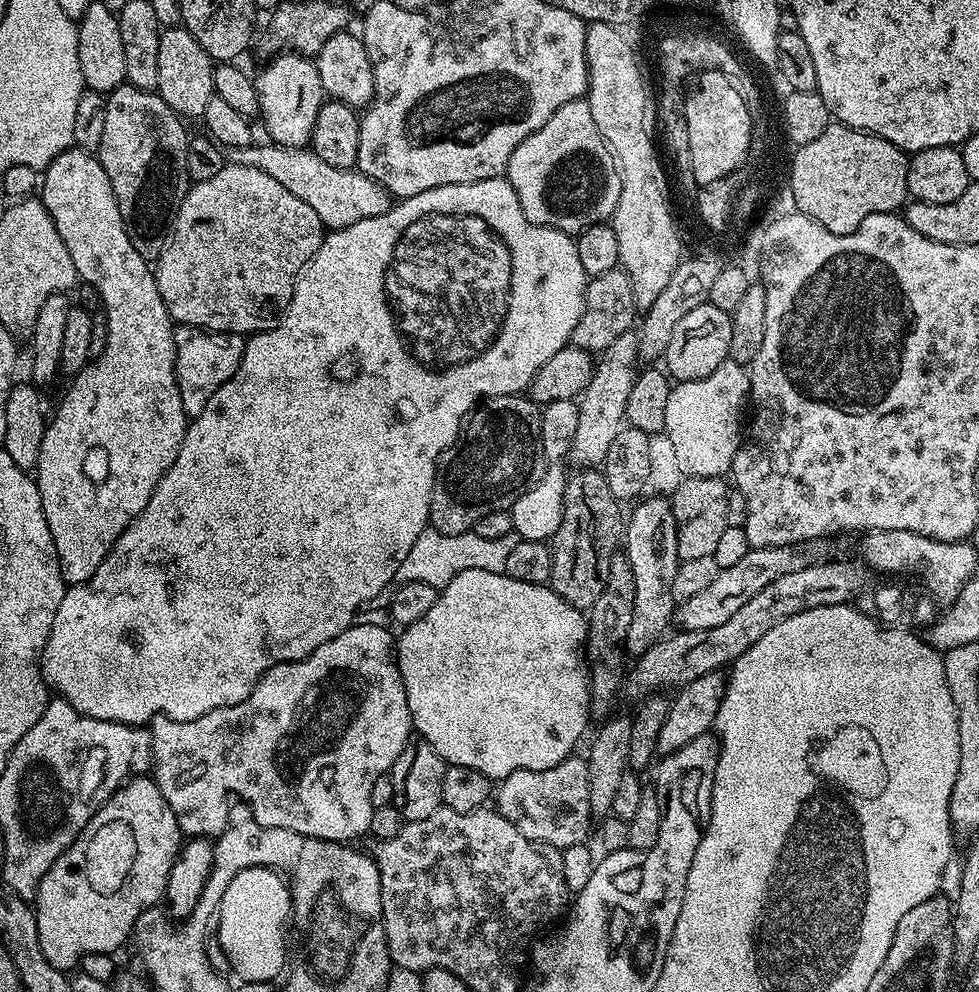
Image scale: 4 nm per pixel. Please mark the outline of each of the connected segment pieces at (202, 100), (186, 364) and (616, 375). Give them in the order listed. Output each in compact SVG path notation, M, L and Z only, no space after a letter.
M168 26L161 31L158 42L158 86L155 91L181 118L203 117L206 102L214 95L214 62L198 46L198 38L182 26Z
M180 326L176 333L176 381L182 406L189 418L202 414L206 402L214 398L214 390L235 374L244 353L244 340L236 334L209 332L203 328Z
M632 330L622 334L622 338L614 338L614 342L610 342L610 346L599 353L590 382L579 401L578 430L570 453L570 460L581 469L603 465L606 450L610 450L610 442L614 442L621 428L625 427L626 398L630 398L630 390L638 375L636 364L638 365L638 336Z

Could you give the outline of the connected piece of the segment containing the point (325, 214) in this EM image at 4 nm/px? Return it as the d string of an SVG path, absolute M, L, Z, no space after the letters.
M254 142L245 148L230 148L226 152L227 163L254 166L277 182L282 182L290 194L302 198L314 214L323 222L325 229L335 230L354 226L354 222L362 222L364 218L374 218L386 212L390 207L390 197L387 190L368 176L362 175L359 170L349 170L330 166L322 162L318 154L312 152L311 147L287 148L281 144L271 142Z

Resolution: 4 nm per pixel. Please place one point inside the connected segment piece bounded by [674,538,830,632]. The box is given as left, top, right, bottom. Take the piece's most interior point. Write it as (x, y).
(735, 585)

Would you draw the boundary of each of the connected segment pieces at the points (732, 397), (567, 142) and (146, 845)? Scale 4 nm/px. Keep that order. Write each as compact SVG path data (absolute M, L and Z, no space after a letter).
M731 358L724 360L714 374L706 374L706 378L697 380L681 380L673 387L666 402L663 435L668 436L668 444L672 447L672 456L676 459L676 468L681 472L681 477L723 477L731 473L734 454L742 443L742 425L746 420L749 400L749 369Z
M584 98L558 106L543 126L517 146L514 154L510 154L506 181L514 194L518 194L522 214L526 214L529 222L540 228L553 228L562 234L579 234L591 224L611 221L618 206L618 194L622 194L620 169L616 167L616 159L594 123L594 114L590 114L590 106Z
M137 774L125 780L124 784L110 799L103 801L97 807L92 817L88 819L88 825L76 836L76 841L57 858L54 866L50 866L50 870L46 870L46 874L40 879L40 885L34 897L34 911L38 922L38 942L42 946L42 954L46 954L46 962L50 962L50 966L61 970L72 970L79 965L80 960L86 954L98 954L99 952L115 953L117 951L116 948L122 947L127 940L129 943L136 926L136 919L147 908L157 907L165 899L168 891L168 875L174 866L176 856L180 852L181 847L182 833L178 822L174 818L174 810L170 810L166 798L162 798L162 790L156 784L155 779L148 774Z

